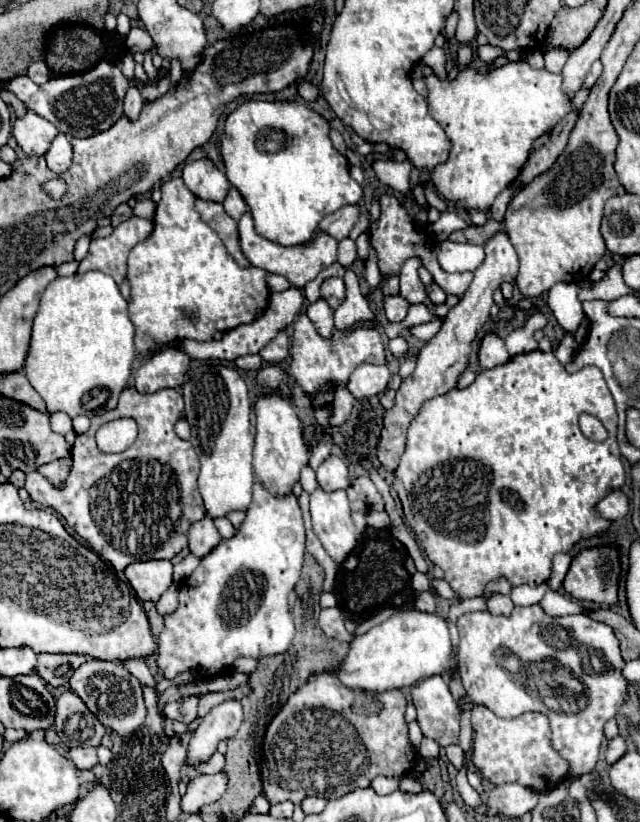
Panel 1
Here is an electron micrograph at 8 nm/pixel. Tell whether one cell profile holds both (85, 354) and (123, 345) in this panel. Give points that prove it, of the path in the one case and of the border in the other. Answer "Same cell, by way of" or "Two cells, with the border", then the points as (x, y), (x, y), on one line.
Same cell, by way of (101, 347)

